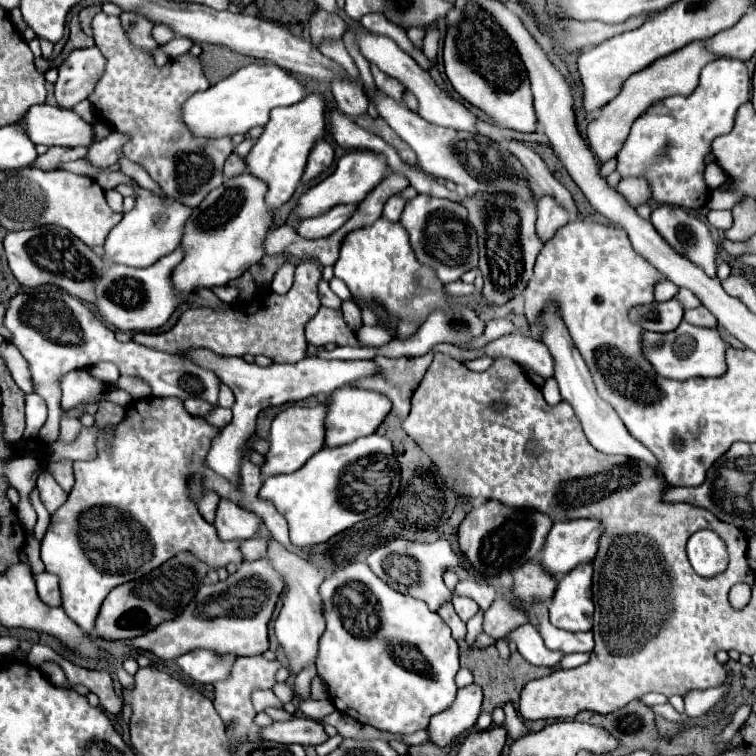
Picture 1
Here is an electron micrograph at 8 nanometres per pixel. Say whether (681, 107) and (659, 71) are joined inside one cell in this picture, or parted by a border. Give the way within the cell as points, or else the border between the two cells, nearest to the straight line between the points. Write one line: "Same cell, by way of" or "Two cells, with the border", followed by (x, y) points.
Two cells, with the border (631, 130), (632, 124), (656, 102), (670, 96), (692, 94), (699, 84), (700, 72), (710, 62), (716, 60)

